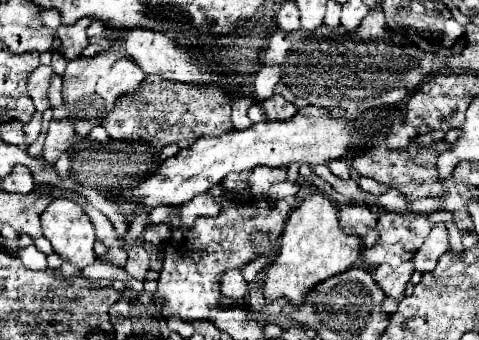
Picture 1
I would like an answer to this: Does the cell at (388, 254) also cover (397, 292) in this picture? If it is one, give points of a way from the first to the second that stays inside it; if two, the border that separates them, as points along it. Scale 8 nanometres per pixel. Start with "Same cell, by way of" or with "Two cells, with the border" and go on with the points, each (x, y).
Two cells, with the border (372, 270), (376, 269), (378, 266), (381, 265), (390, 265), (392, 266), (392, 268), (397, 268), (400, 264), (413, 260)

